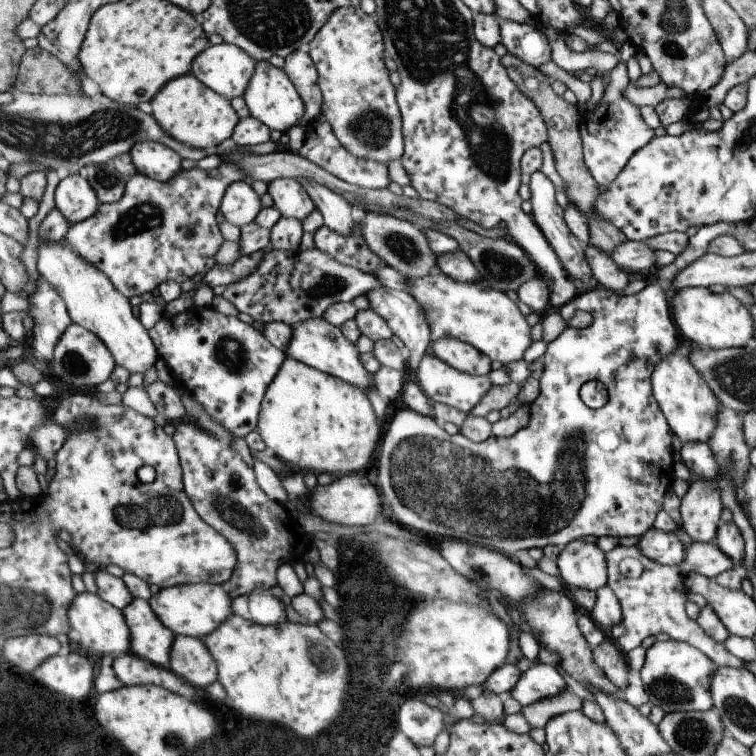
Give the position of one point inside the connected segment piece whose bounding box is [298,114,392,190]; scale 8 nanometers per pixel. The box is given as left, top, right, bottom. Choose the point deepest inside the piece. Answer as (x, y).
(321, 146)

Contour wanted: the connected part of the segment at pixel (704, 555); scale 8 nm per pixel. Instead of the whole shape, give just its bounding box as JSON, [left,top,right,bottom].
[681,541,739,578]

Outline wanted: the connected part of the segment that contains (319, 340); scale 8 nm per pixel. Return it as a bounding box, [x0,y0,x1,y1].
[287,317,376,393]

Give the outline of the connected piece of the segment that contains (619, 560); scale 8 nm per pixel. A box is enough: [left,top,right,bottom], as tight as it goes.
[608,545,743,667]

